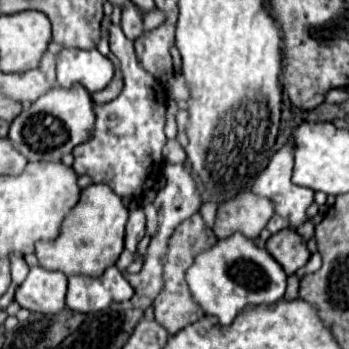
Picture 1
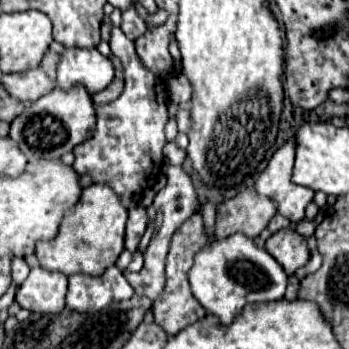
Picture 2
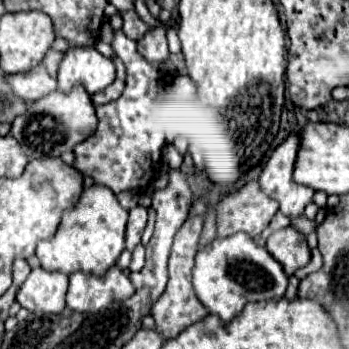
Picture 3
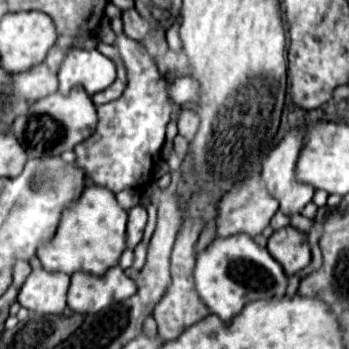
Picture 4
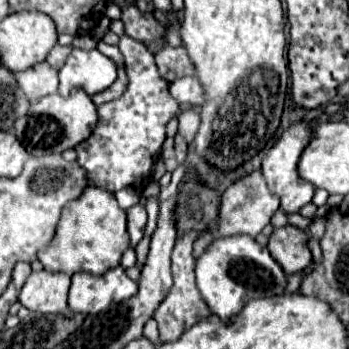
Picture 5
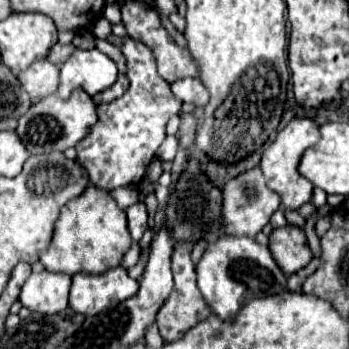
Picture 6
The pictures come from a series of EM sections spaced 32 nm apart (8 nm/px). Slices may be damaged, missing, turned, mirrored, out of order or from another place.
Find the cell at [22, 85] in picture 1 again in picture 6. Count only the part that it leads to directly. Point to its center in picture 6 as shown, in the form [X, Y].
[42, 79]

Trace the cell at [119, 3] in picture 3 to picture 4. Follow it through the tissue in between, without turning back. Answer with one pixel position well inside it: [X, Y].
[125, 2]

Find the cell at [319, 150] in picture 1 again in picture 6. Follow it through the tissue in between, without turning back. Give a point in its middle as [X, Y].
[347, 159]

